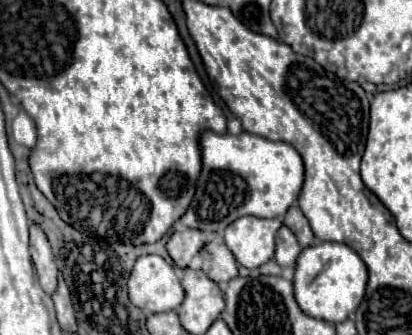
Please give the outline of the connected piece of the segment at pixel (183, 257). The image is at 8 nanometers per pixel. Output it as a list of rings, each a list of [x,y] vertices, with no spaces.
[[[184,229],[172,233],[166,249],[178,267],[188,267],[194,255],[198,255],[204,245],[206,233],[200,233],[200,229]]]

